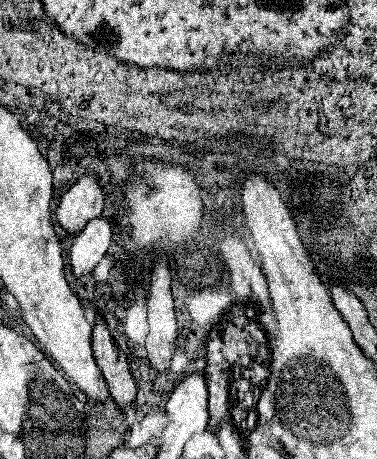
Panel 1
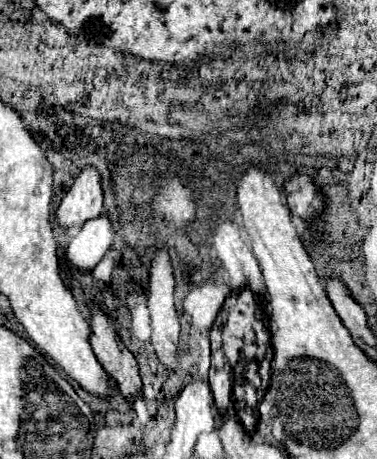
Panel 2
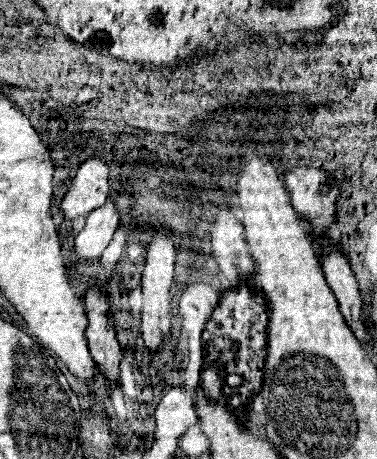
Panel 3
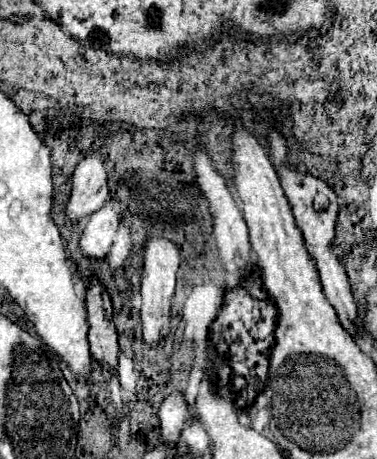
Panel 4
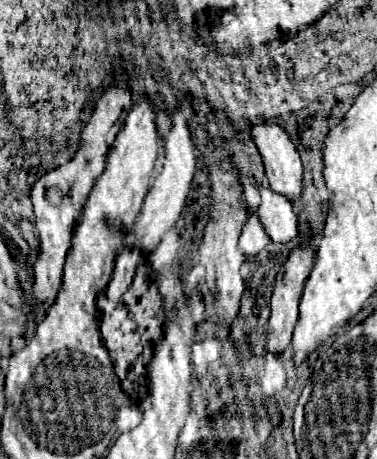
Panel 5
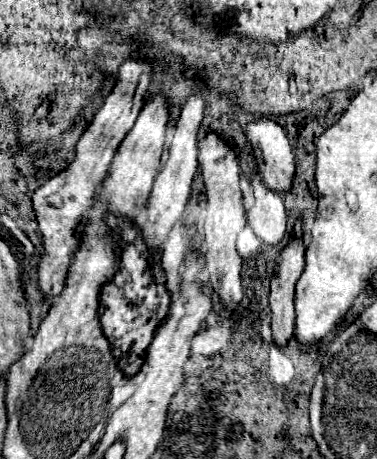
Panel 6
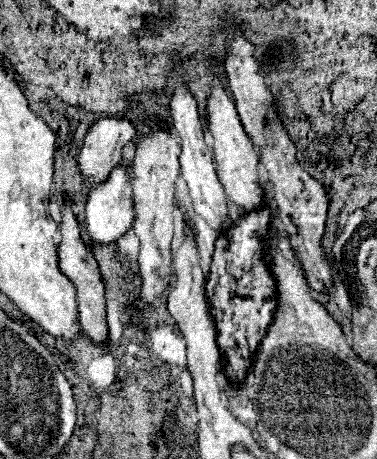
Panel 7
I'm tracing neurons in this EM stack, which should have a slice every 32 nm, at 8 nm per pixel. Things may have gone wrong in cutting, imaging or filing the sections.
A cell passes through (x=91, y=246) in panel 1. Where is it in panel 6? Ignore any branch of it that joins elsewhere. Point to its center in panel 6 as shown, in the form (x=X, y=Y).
(x=267, y=217)

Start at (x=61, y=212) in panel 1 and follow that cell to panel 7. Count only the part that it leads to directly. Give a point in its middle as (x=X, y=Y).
(x=100, y=153)

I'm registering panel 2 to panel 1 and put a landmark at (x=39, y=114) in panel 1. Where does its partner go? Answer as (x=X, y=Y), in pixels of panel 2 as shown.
(x=36, y=113)

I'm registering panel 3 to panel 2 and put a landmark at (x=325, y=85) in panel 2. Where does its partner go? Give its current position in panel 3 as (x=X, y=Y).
(x=332, y=84)

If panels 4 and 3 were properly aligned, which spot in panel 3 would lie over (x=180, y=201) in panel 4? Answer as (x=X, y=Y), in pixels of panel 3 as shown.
(x=180, y=200)

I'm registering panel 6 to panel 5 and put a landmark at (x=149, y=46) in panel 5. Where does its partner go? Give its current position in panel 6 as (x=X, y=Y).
(x=164, y=55)

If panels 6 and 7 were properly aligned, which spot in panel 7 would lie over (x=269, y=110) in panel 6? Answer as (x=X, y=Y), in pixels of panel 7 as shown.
(x=106, y=110)

